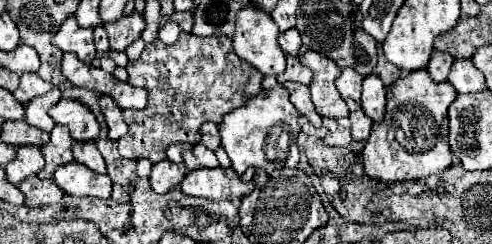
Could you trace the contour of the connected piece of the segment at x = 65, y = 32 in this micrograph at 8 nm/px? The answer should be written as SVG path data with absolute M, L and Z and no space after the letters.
M69 16L57 36L51 40L51 44L55 44L61 52L73 52L77 54L77 58L85 64L91 64L95 58L95 44L93 44L93 30L89 28L79 28L77 20L73 16Z

